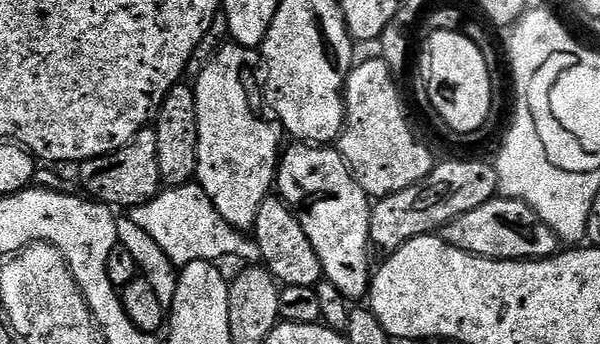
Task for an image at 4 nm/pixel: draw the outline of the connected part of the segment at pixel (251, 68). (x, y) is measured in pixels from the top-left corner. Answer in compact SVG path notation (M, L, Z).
M229 42L221 46L211 61L200 68L195 76L196 112L198 113L198 165L195 182L214 201L214 209L230 221L240 231L248 233L255 228L256 214L266 196L273 194L276 182L276 169L282 154L280 142L286 139L286 132L280 126L280 120L266 106L262 94L262 79L256 76L256 66L262 63L259 50L239 47Z

